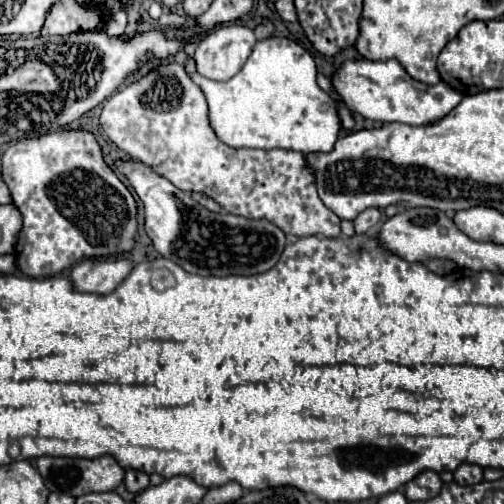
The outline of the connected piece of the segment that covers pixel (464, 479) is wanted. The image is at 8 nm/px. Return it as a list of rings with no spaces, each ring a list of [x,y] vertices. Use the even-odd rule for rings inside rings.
[[[463,463],[459,465],[459,469],[455,471],[455,481],[459,485],[475,485],[483,481],[483,469],[479,465],[471,465],[471,463]]]

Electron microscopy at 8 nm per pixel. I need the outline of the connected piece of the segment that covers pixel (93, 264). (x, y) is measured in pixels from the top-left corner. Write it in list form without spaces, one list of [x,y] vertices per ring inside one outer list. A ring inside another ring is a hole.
[[[85,259],[71,269],[71,283],[81,293],[111,293],[131,273],[133,263],[127,259],[97,261]]]

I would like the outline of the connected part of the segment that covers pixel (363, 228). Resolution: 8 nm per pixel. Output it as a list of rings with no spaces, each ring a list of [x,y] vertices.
[[[369,207],[369,209],[365,209],[363,213],[359,213],[357,217],[355,217],[355,233],[357,235],[363,235],[363,233],[367,233],[371,227],[375,227],[377,223],[379,223],[379,219],[381,219],[381,213],[379,213],[379,209],[375,209],[375,207]]]

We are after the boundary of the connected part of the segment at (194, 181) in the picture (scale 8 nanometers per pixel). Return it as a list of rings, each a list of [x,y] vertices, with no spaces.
[[[163,61],[155,71],[141,77],[139,81],[119,89],[113,97],[103,103],[101,113],[101,127],[109,135],[109,139],[133,159],[149,165],[157,175],[169,179],[175,187],[189,193],[203,193],[217,201],[223,211],[247,217],[247,219],[269,219],[275,223],[283,233],[309,237],[309,235],[323,235],[323,237],[337,237],[341,233],[339,223],[341,219],[325,207],[325,203],[317,195],[317,181],[315,173],[307,163],[303,153],[283,151],[283,149],[235,149],[219,141],[213,127],[209,125],[207,115],[207,101],[203,91],[191,81],[185,67],[175,61]]]

